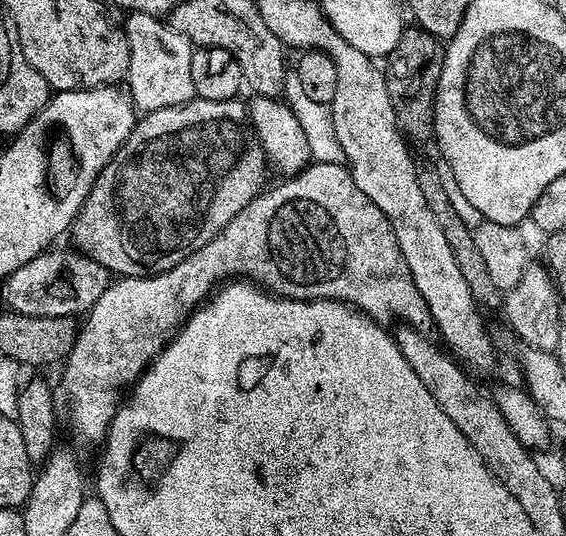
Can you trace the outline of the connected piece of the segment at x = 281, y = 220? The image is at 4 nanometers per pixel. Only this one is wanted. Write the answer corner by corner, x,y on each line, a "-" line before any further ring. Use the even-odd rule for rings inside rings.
313,162
296,176
290,176
280,182
282,184
275,185
270,192
268,190
262,191
253,201
247,203
247,206
243,207
243,210
235,215
235,218
231,218
231,222
228,222
227,226
224,226
221,233
215,234
215,238
211,238
211,242
207,242
207,246
203,246
199,250
195,250
195,254
183,258
183,262
179,262
171,271
161,272
157,276
123,276
114,279
109,288
100,295
99,300
89,308
84,317
84,320
86,319
85,324
83,320
83,330
78,331
75,346
64,365
64,368
66,367
65,373
62,374
61,381
55,384
56,395
58,397
66,396
69,399
69,428
79,439
104,441
109,431
109,424
115,418
118,407
122,403
123,393
141,379
142,372
156,360
158,354
165,349
165,345
177,335
181,325
210,299
211,293
218,287
217,280
229,282
234,278
248,278
252,283
268,290
278,298
286,300
341,300
344,304
366,314
376,314
375,312
381,312
386,308
391,315
398,316
401,322
409,326
421,326
421,323
430,319
427,302
423,302
423,298
407,270
407,262
399,250
399,242
395,242
391,222
387,222
383,210
379,210
379,206
375,206
375,202
371,202
371,198
367,198
367,194
363,194
363,190
359,190
359,186
355,186
353,176
344,163
319,164

